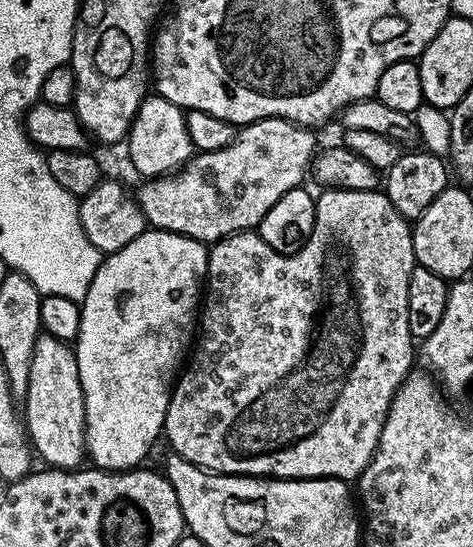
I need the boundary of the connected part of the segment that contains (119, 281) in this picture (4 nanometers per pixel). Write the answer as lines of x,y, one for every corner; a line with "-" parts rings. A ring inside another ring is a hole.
145,230
140,236
133,238
133,242
129,242
129,246
121,246
121,250
104,255
97,274
93,274
93,282
89,286
87,296
81,301
81,326
78,337
73,344
73,351
77,358
79,377
85,394
87,456
94,467
109,472
125,472
132,468
138,468
146,461
143,459
146,458
147,451
154,446
155,439
160,439
163,436
163,423
171,401
171,389
197,332
197,313
201,308
201,281
207,274
208,251
208,245
202,244
200,240
194,240
176,232

